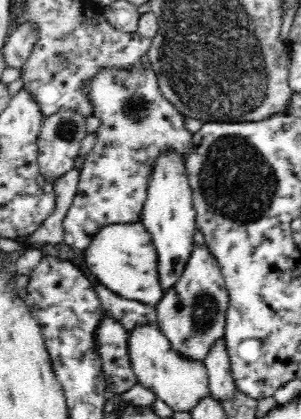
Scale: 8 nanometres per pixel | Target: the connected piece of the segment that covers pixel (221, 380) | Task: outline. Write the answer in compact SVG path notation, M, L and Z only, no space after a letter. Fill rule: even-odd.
M221 336L203 361L208 375L209 396L219 403L232 400L237 391L226 350L225 338Z

